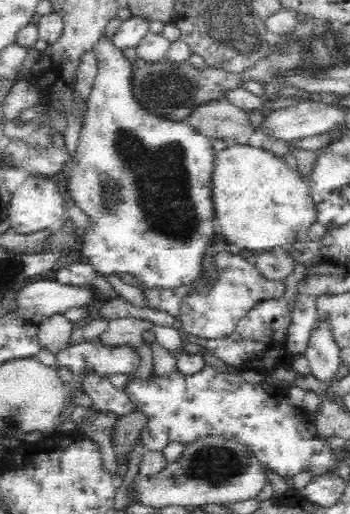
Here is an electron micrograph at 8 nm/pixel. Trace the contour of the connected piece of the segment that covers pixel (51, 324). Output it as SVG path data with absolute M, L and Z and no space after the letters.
M61 313L51 315L38 325L39 345L57 357L71 345L71 332L73 332L73 323L64 315Z

